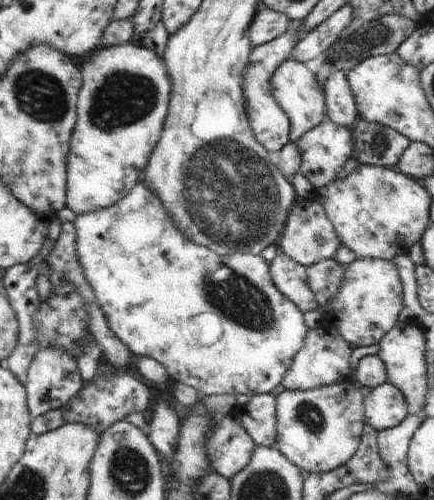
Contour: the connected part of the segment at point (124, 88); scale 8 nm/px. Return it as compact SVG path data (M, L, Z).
M134 41L98 47L77 63L83 84L68 152L66 203L81 216L113 206L142 181L168 115L171 79L163 57Z

